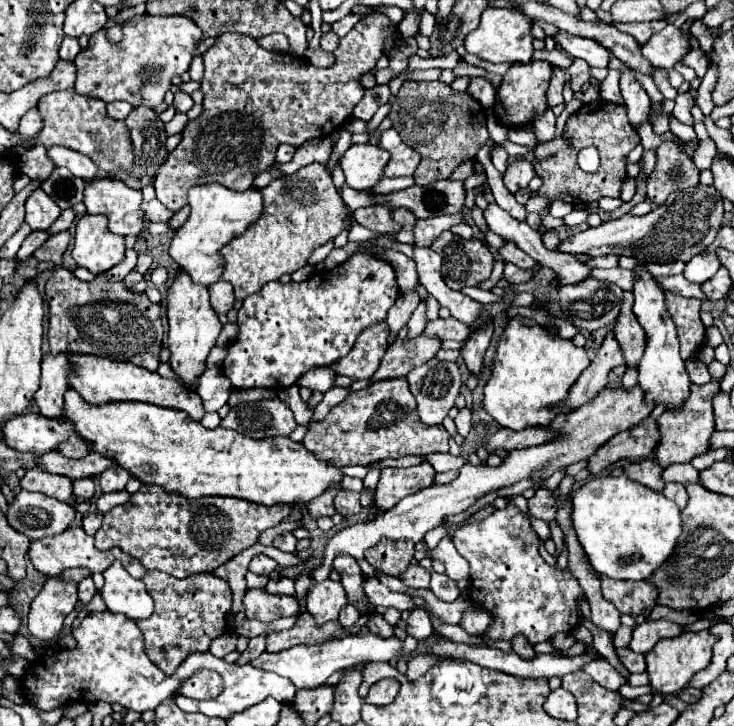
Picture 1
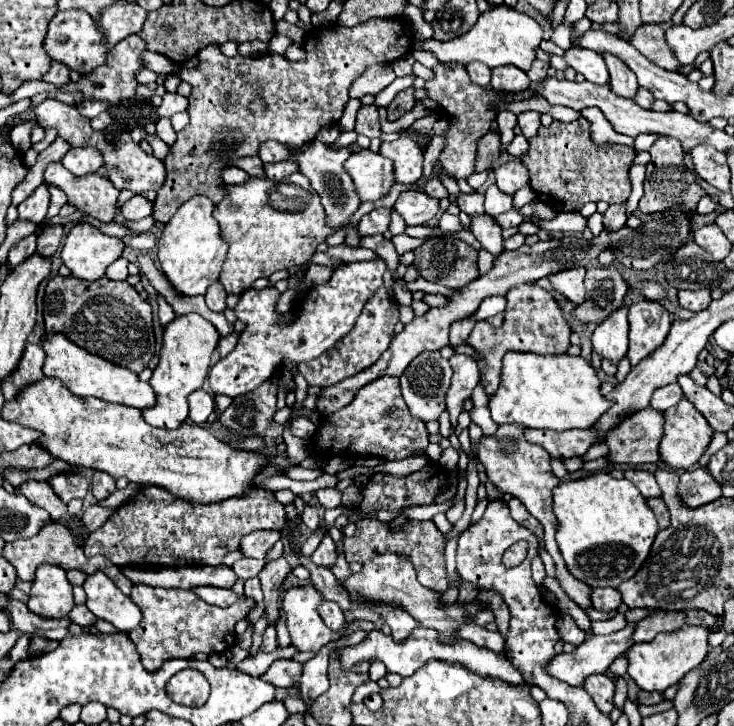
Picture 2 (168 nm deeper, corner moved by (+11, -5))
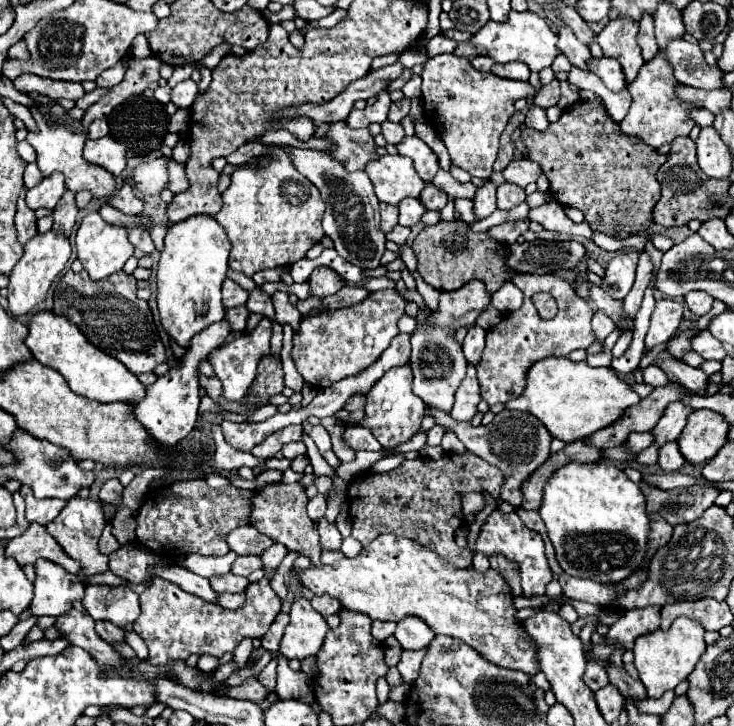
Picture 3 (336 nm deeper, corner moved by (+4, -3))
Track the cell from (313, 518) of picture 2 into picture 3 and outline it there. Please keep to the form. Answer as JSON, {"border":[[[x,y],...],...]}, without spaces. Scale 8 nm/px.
{"border":[[[317,494],[315,498],[309,500],[307,504],[307,512],[309,512],[309,518],[313,522],[319,522],[319,518],[323,518],[325,514],[325,508],[327,508],[327,500],[325,500],[325,494]]]}

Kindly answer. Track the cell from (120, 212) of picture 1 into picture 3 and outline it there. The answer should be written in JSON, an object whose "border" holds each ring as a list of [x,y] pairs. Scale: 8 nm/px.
{"border":[[[37,96],[31,98],[31,108],[29,112],[33,114],[37,128],[27,130],[27,142],[35,148],[37,152],[37,166],[43,176],[51,172],[61,172],[65,176],[65,186],[73,192],[89,190],[95,198],[107,198],[117,190],[115,176],[101,166],[95,166],[83,158],[83,144],[87,140],[85,128],[81,126],[81,120],[75,120],[67,114],[67,110],[53,98],[47,96]]]}

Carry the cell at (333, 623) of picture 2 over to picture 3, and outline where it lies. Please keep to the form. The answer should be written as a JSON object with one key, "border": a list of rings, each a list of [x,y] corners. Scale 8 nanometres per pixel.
{"border":[[[315,596],[313,600],[311,600],[311,604],[313,604],[313,608],[319,612],[319,614],[323,614],[323,616],[329,616],[329,614],[337,614],[337,610],[341,608],[341,604],[335,600],[335,598],[331,598],[331,596]]]}

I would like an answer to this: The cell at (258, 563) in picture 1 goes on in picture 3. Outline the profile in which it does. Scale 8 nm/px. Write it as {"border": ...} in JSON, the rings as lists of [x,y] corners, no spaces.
{"border":[[[237,556],[233,566],[231,566],[231,572],[239,574],[239,576],[249,576],[257,568],[261,568],[261,558],[243,558],[243,556]]]}

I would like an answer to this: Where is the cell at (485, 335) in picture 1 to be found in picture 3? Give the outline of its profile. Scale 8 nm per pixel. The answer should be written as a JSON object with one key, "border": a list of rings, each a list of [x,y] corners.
{"border":[[[469,366],[467,368],[467,376],[463,378],[457,394],[455,394],[455,404],[451,410],[451,416],[455,420],[461,422],[469,422],[475,412],[477,412],[477,404],[481,402],[481,394],[479,394],[479,382],[475,376],[475,368]]]}

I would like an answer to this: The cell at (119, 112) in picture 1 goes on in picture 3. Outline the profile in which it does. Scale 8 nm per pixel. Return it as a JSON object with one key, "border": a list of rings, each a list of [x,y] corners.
{"border":[[[105,118],[93,120],[93,122],[89,124],[89,138],[91,138],[91,140],[99,140],[99,138],[103,138],[103,136],[107,136],[107,134],[109,134],[109,124],[107,124]]]}

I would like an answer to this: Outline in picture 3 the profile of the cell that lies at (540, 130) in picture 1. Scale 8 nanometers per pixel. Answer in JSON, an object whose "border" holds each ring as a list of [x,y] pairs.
{"border":[[[531,106],[525,118],[525,126],[527,128],[535,128],[535,130],[545,130],[549,126],[549,120],[545,116],[545,110],[539,106]]]}

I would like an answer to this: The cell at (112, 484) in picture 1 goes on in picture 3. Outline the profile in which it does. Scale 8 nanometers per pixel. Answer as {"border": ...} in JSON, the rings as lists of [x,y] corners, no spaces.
{"border":[[[117,478],[113,480],[107,480],[99,492],[99,500],[103,502],[109,502],[109,504],[119,504],[121,502],[121,496],[123,496],[123,486]]]}

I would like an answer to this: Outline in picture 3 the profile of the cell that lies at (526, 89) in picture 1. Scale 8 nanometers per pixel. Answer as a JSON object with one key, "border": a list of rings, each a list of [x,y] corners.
{"border":[[[507,62],[507,64],[493,64],[491,68],[493,74],[499,78],[509,78],[509,80],[529,80],[529,68],[523,62]]]}

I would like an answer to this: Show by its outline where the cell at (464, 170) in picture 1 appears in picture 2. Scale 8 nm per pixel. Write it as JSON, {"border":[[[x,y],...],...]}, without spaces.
{"border":[[[432,178],[428,184],[426,184],[426,188],[424,188],[430,196],[436,196],[438,200],[440,198],[448,198],[448,190],[444,188],[444,184],[438,180],[438,178]]]}

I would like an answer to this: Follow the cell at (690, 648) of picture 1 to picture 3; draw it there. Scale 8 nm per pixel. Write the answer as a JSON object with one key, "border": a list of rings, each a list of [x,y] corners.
{"border":[[[679,616],[669,630],[655,630],[635,640],[635,646],[633,646],[635,666],[639,672],[639,680],[643,682],[649,698],[659,698],[665,690],[675,690],[675,686],[691,674],[691,670],[695,668],[695,664],[699,662],[705,650],[703,634],[705,630],[699,622]]]}

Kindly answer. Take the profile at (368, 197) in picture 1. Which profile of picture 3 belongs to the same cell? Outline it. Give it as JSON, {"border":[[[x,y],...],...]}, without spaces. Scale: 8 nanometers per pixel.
{"border":[[[456,199],[455,210],[461,215],[461,220],[467,223],[478,221],[473,213],[473,201],[469,199]]]}

